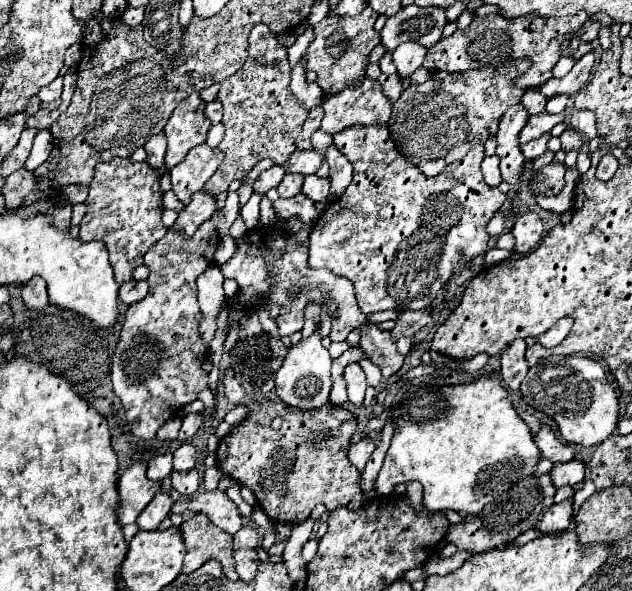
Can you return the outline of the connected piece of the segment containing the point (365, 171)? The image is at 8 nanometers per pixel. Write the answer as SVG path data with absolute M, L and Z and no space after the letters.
M351 125L335 133L333 139L335 147L353 165L353 183L343 197L331 201L313 225L309 237L309 267L327 269L333 275L349 279L355 285L355 295L365 315L385 309L417 311L429 307L461 263L487 251L489 235L485 225L505 203L505 195L499 187L489 187L483 181L481 161L485 157L485 147L473 147L473 151L449 163L439 175L425 177L417 165L397 153L387 125Z

